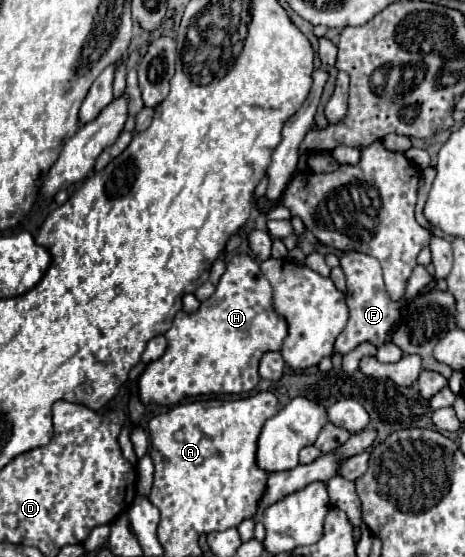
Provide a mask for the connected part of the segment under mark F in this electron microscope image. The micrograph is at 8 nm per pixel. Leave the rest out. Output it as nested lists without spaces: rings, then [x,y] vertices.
[[[346,252],[342,258],[340,258],[340,266],[346,274],[346,282],[348,282],[348,292],[346,292],[346,306],[348,306],[348,312],[350,312],[350,318],[348,318],[348,324],[346,328],[342,330],[342,334],[336,338],[336,344],[334,344],[334,354],[346,354],[350,350],[354,350],[358,344],[362,342],[372,342],[374,346],[382,346],[388,338],[390,338],[390,332],[394,330],[398,318],[400,318],[400,310],[402,306],[414,298],[430,280],[432,276],[426,272],[424,266],[416,266],[406,282],[406,294],[394,302],[388,294],[386,294],[386,288],[384,288],[384,278],[382,278],[382,270],[380,270],[380,262],[368,254],[362,254],[362,252]]]

